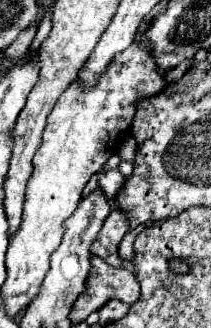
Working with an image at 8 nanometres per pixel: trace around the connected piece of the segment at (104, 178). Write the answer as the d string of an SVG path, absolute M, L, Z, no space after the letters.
M119 169L99 173L99 185L103 185L103 191L109 201L117 199L117 193L123 189L123 183L125 183L125 177L119 173Z

